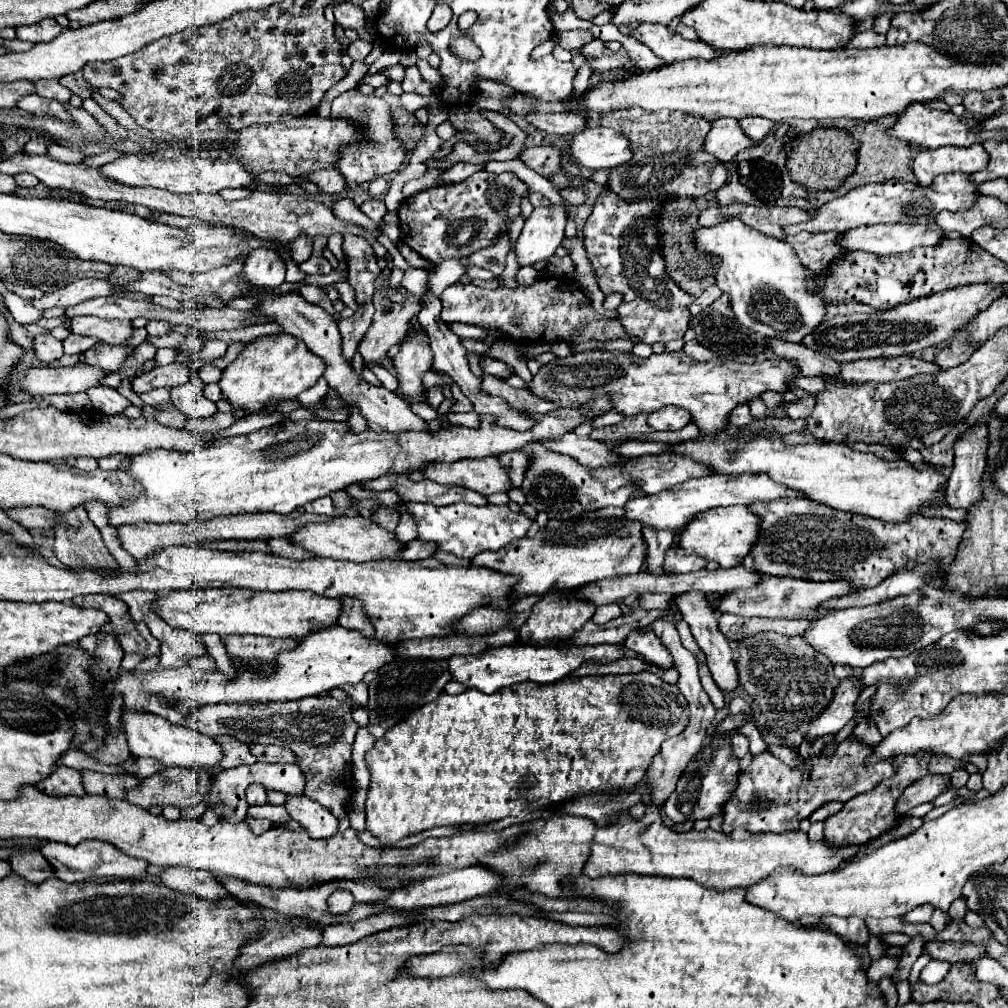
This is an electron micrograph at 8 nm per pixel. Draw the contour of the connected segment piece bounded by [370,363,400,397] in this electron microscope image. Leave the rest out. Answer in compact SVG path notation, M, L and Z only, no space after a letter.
M374 363L370 365L370 371L380 379L380 383L382 383L388 391L394 391L394 395L400 397L400 393L398 393L398 379L396 379L394 375L390 375L390 371L386 371L384 367L376 367Z

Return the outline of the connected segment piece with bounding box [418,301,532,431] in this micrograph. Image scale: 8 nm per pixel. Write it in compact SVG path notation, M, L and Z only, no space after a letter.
M428 301L428 305L424 305L424 309L418 313L418 323L424 325L426 333L432 337L432 351L434 351L434 371L442 371L446 375L450 375L460 391L472 401L474 405L474 411L480 415L480 413L492 413L492 415L498 415L498 425L508 425L510 429L530 429L532 427L532 419L528 419L524 413L520 411L514 411L502 397L494 397L494 395L488 395L482 391L482 379L476 377L472 371L470 371L470 365L468 365L468 357L466 357L466 349L462 347L460 343L460 337L456 337L448 325L444 325L444 321L440 321L440 301Z

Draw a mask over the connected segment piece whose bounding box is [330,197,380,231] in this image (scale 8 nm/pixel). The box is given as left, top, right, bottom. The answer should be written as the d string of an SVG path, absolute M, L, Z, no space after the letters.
M348 197L334 201L330 207L332 207L332 211L334 211L336 217L346 219L346 221L352 221L352 223L356 223L356 225L368 229L368 231L378 231L378 227L380 227L378 223L374 223L372 219L368 219L368 217L358 209L358 205L356 205L352 199L348 199Z

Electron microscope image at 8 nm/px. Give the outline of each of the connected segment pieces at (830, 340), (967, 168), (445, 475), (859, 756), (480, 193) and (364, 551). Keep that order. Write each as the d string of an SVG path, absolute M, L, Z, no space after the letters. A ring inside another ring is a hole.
M964 285L960 289L948 289L948 291L934 293L932 297L902 303L888 311L832 317L826 319L822 325L818 325L816 333L804 337L802 343L812 351L824 353L840 363L870 359L870 357L920 355L922 349L952 339L958 331L964 329L964 325L968 325L980 311L987 309L1004 293L1006 293L1004 285ZM948 295L954 297L950 297L948 301ZM970 303L974 305L974 309L970 309Z
M976 143L972 147L966 147L966 149L954 147L954 145L946 145L940 149L924 149L916 155L912 169L914 169L914 175L916 175L920 185L930 185L934 181L934 177L938 177L942 173L956 173L956 171L976 173L976 171L982 171L986 165L988 165L988 153L980 143Z
M482 457L480 461L464 459L452 465L428 465L422 473L430 481L460 485L482 495L492 495L498 491L508 493L514 487L498 457Z
M848 737L842 743L838 743L830 759L816 755L804 761L804 765L798 769L790 769L770 753L762 753L754 757L748 769L740 773L738 787L734 789L730 801L726 801L726 805L722 807L722 817L724 817L722 831L732 833L736 827L742 827L752 833L798 831L800 821L810 817L824 803L848 801L858 793L862 793L860 771L872 753L874 747L864 745L854 737Z
M480 171L474 173L472 177L468 177L462 183L452 183L452 185L438 185L436 189L428 189L424 193L412 195L408 199L402 201L400 209L398 209L398 217L400 217L400 229L402 235L400 239L412 247L420 257L424 257L426 261L430 261L432 265L444 261L446 257L466 257L472 255L474 251L492 245L492 241L496 241L496 237L508 229L510 223L510 215L518 217L520 215L520 199L522 193L526 191L526 185L512 173L488 173L488 171Z
M338 517L336 521L328 523L312 523L304 529L298 529L290 541L298 547L304 547L316 557L332 557L332 559L346 559L354 563L364 561L382 561L382 559L398 559L398 555L406 549L406 543L398 541L396 533L386 531L378 523L366 517Z

